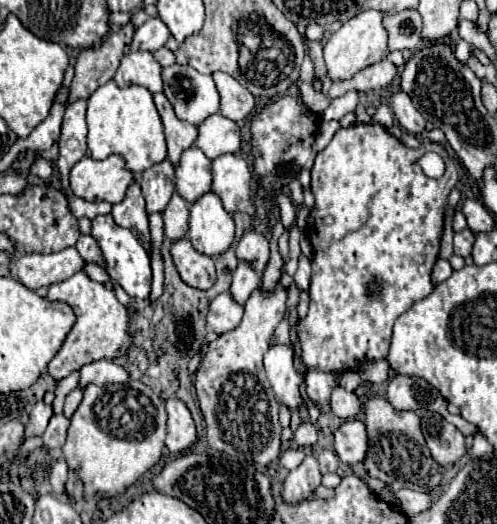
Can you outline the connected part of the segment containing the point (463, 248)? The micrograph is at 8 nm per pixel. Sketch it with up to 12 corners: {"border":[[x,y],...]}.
{"border":[[469,229],[455,233],[455,255],[469,257],[475,235]]}

